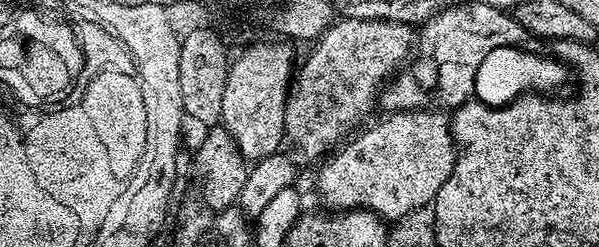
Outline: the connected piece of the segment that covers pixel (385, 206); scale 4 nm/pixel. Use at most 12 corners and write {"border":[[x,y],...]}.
{"border":[[441,110],[393,112],[320,165],[329,210],[394,222],[457,161]]}

